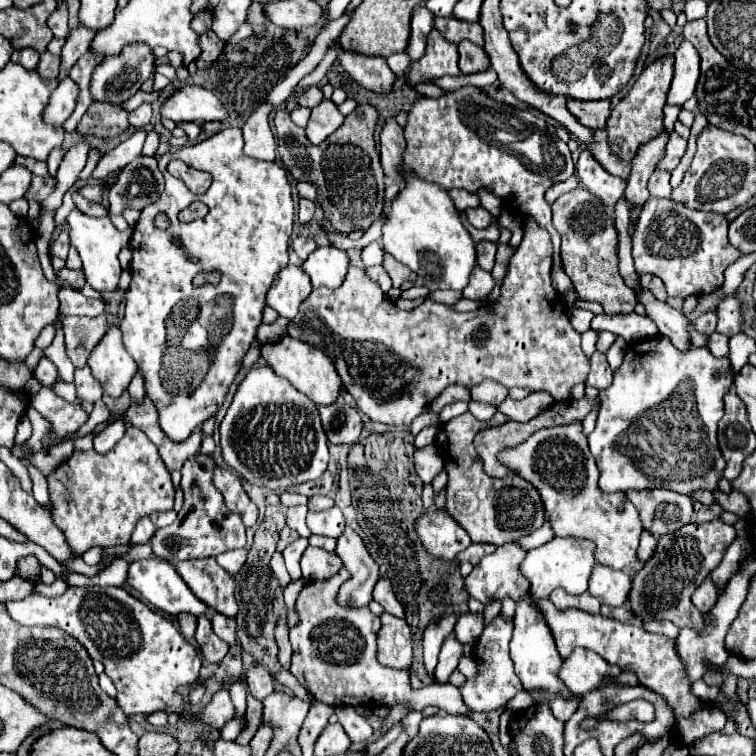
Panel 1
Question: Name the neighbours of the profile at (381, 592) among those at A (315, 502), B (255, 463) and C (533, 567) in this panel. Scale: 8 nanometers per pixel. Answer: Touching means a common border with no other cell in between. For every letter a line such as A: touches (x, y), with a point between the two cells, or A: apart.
A: apart
B: apart
C: apart

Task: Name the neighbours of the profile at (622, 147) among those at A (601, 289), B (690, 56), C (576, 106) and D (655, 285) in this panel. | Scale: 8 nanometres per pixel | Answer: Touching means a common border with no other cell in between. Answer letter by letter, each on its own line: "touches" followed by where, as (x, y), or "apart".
A: apart
B: touches (672, 78)
C: touches (608, 118)
D: apart

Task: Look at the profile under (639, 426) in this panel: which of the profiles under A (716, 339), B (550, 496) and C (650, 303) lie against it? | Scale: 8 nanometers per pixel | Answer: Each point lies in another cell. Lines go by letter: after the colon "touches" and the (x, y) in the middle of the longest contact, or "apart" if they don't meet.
A: touches (714, 354)
B: touches (598, 470)
C: touches (674, 344)

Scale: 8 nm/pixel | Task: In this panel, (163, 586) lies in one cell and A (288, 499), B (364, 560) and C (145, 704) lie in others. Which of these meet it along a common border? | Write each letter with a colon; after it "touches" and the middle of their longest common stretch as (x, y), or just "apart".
A: apart
B: apart
C: touches (136, 595)

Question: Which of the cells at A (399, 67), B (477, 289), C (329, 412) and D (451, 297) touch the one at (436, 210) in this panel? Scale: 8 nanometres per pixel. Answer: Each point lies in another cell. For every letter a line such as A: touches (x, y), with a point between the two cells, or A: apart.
A: apart
B: touches (468, 279)
C: apart
D: touches (446, 289)

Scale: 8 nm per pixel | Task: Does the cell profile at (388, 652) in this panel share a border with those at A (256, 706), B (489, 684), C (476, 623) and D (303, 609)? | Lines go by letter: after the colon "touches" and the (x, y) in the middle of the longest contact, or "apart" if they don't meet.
A: apart
B: apart
C: apart
D: touches (376, 651)

